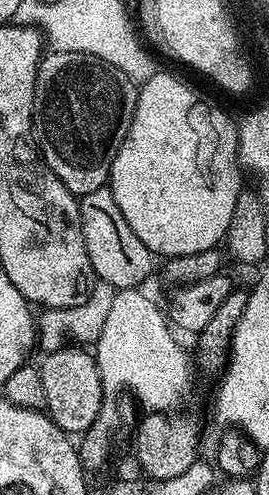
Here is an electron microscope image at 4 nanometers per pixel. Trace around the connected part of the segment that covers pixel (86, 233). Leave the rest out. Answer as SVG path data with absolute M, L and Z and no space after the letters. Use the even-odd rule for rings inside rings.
M101 186L96 188L96 192L81 195L78 211L84 248L88 248L88 260L94 269L95 279L107 282L115 291L141 287L141 282L153 272L156 258L140 240L140 236L128 228L128 220L124 220L124 212L120 212L116 196L112 196L109 188Z

